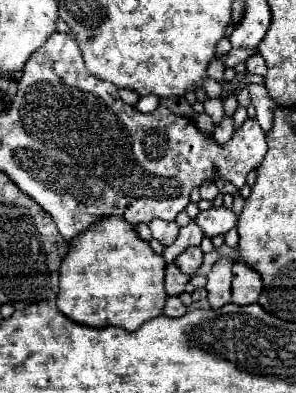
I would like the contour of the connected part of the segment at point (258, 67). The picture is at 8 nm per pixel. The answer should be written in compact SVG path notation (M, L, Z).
M255 54L253 58L249 58L247 60L247 72L251 72L251 74L259 74L259 76L267 76L267 66L265 66L265 60L259 56L259 54Z

